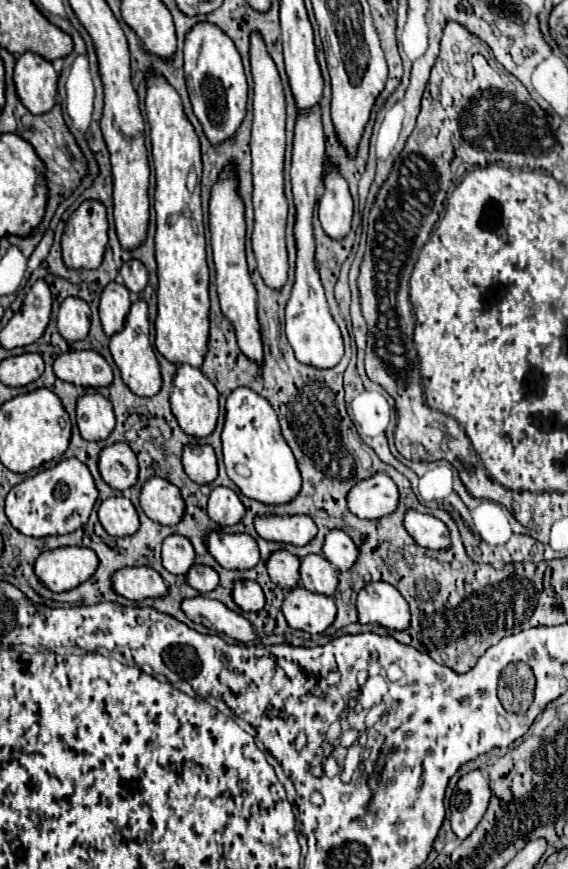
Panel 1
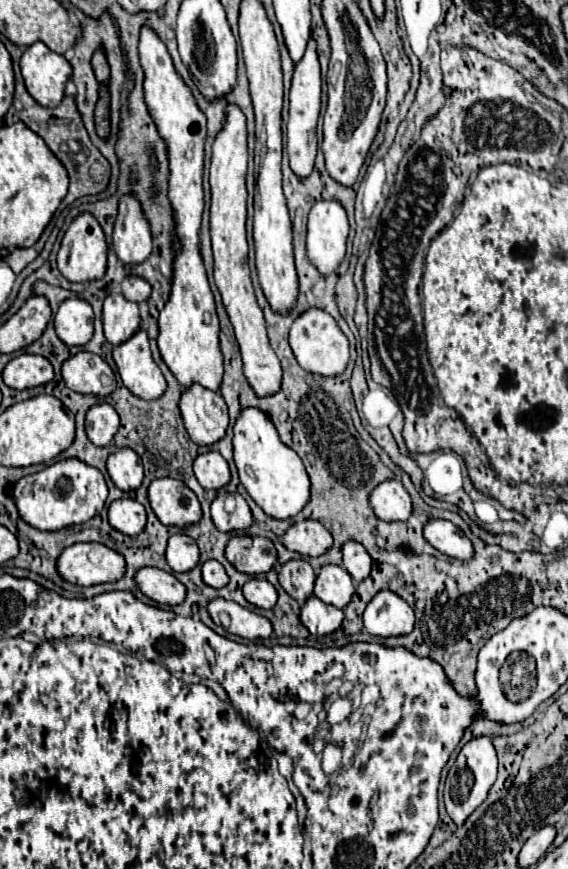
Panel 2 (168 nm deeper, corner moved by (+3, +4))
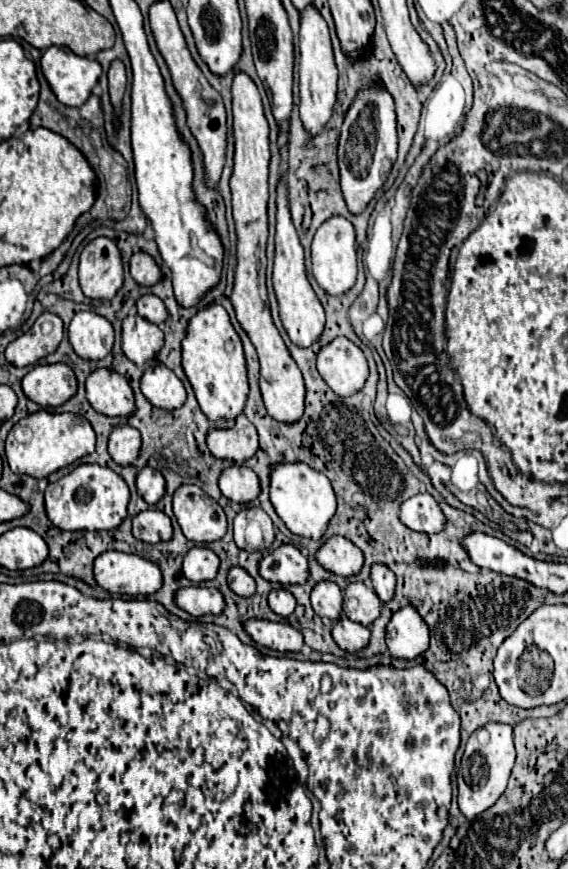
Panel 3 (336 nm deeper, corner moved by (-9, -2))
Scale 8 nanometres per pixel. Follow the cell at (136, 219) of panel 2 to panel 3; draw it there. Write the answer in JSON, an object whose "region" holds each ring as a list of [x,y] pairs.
{"region":[[[139,251],[139,253],[135,253],[131,257],[131,277],[139,285],[151,287],[151,285],[155,285],[161,279],[161,271],[159,271],[157,263],[147,253]]]}

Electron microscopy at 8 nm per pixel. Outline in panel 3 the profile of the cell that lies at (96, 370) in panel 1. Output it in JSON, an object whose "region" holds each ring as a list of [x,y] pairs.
{"region":[[[97,369],[87,377],[85,383],[87,399],[91,407],[109,417],[131,417],[135,415],[135,397],[127,379],[109,369]]]}

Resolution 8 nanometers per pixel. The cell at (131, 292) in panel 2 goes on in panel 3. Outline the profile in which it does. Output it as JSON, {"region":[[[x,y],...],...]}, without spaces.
{"region":[[[143,295],[139,301],[137,301],[137,311],[143,319],[155,323],[155,325],[161,325],[165,319],[167,319],[167,309],[163,305],[163,301],[155,295]]]}

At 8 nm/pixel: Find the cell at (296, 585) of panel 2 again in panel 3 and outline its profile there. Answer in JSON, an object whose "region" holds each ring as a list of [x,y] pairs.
{"region":[[[321,581],[311,593],[313,611],[329,621],[337,621],[343,615],[343,591],[333,581]]]}

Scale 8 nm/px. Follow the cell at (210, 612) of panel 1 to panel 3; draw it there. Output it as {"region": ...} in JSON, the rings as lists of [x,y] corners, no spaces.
{"region":[[[251,619],[245,621],[245,631],[253,637],[255,643],[287,653],[287,651],[301,651],[303,635],[289,623],[273,623],[273,621],[259,621]]]}

